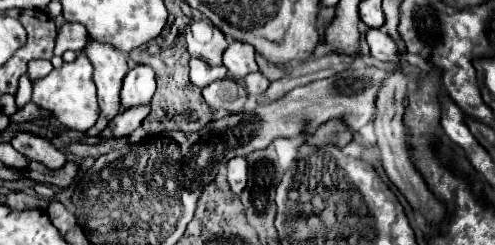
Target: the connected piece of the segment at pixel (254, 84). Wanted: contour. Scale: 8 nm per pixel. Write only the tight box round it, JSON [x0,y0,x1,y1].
[244,73,270,95]

